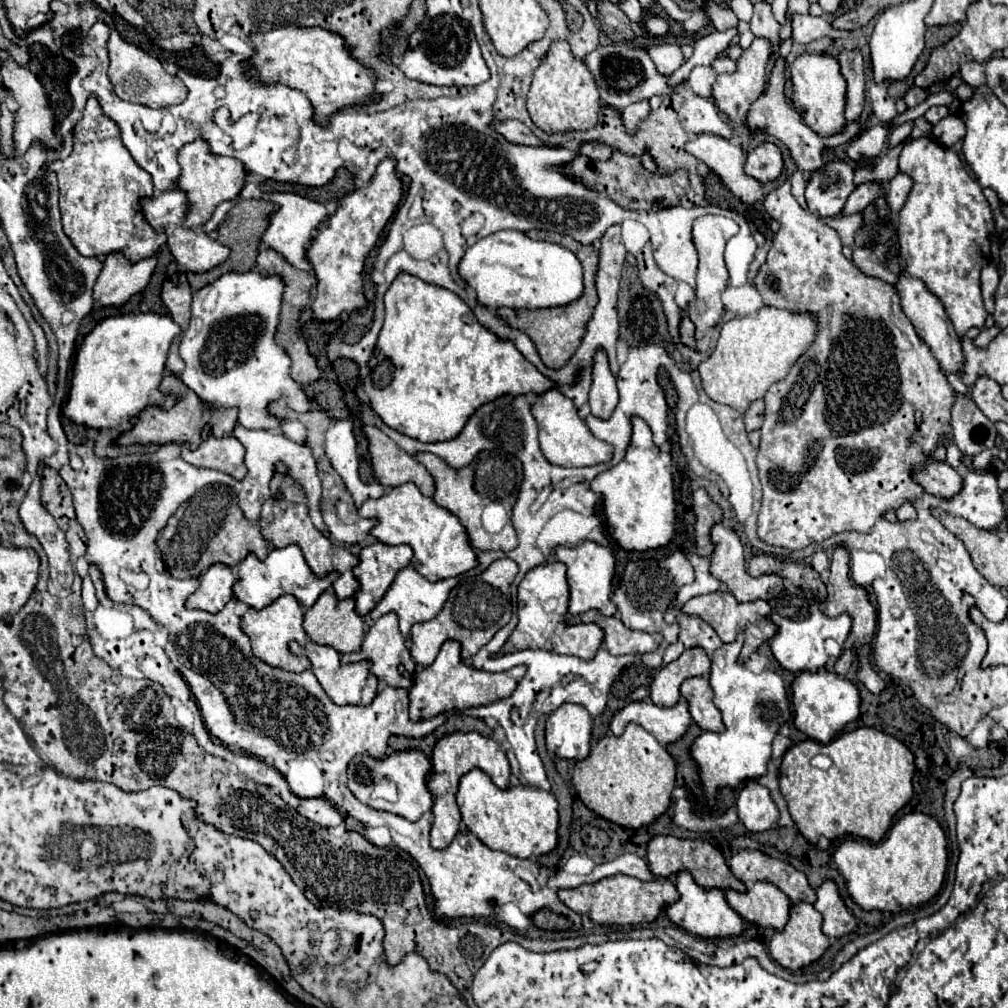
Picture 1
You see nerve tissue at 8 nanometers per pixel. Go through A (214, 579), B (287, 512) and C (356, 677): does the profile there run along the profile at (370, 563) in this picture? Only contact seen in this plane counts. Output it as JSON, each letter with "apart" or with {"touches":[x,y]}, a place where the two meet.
{"A":"apart","B":{"touches":[355,576]},"C":"apart"}

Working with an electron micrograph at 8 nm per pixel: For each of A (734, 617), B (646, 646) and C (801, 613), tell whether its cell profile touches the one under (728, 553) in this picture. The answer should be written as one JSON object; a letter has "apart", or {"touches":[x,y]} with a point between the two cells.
{"A":{"touches":[745,601]},"B":"apart","C":{"touches":[779,593]}}

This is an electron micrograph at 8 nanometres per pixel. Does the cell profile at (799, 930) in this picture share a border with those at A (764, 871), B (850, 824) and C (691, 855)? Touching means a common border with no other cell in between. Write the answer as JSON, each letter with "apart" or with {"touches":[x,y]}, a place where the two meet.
{"A":{"touches":[804,901]},"B":"apart","C":"apart"}

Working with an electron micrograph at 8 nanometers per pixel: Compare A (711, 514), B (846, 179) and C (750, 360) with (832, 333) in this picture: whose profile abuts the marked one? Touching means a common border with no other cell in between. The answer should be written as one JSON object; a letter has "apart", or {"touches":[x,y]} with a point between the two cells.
{"A":"apart","B":{"touches":[813,213]},"C":{"touches":[807,349]}}

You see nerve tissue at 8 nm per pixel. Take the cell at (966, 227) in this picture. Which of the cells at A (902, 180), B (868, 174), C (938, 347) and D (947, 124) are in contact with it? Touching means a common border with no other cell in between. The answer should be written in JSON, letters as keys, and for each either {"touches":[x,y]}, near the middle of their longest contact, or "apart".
{"A":{"touches":[909,191]},"B":{"touches":[899,156]},"C":{"touches":[937,298]},"D":{"touches":[939,143]}}

